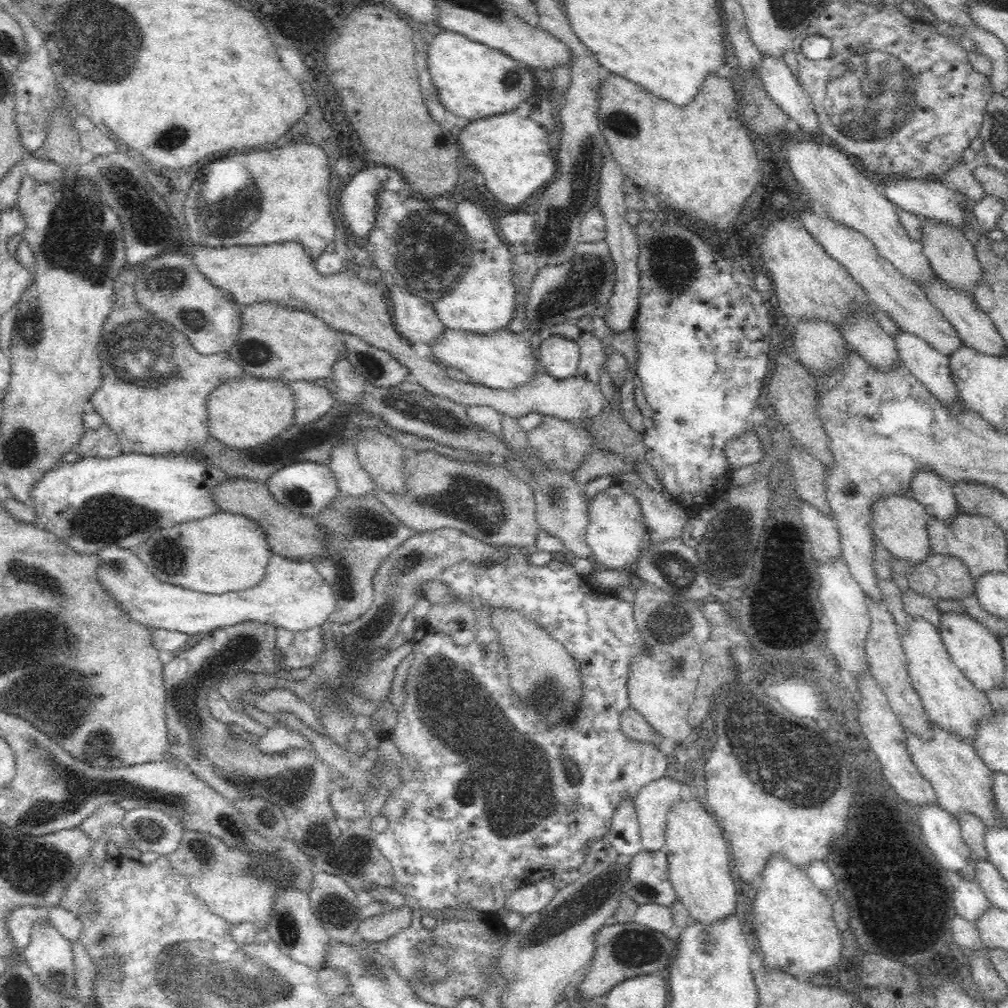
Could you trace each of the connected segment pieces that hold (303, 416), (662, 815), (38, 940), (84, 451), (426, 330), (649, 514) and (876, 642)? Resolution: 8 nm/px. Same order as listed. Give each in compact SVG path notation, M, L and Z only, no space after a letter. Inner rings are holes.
M286 382L288 388L296 396L296 424L308 424L324 414L328 414L334 406L334 392L324 388L324 384L318 382Z
M662 776L656 782L648 782L638 790L634 810L640 826L640 842L644 850L658 852L666 844L666 818L674 802L688 796L688 786L676 778Z
M52 922L48 924L42 924L42 926L34 926L34 934L32 934L32 942L28 944L26 950L22 950L22 958L26 960L26 964L30 966L32 974L40 980L40 984L46 988L46 990L52 990L56 994L62 994L62 996L72 996L76 998L78 992L76 992L76 962L74 962L74 956L72 956L72 942L68 942L54 926Z
M88 408L84 412L86 432L82 442L74 448L74 454L82 458L114 458L122 454L122 446L118 442L116 432L106 424L98 412Z
M402 286L390 288L388 304L396 330L402 332L410 344L432 346L446 330L444 322L436 316L432 302L410 294Z
M626 472L622 476L612 476L612 482L620 480L618 486L624 486L630 490L636 500L642 504L640 510L644 514L644 522L648 526L652 542L664 542L670 538L682 540L684 526L688 522L688 510L680 506L674 498L662 496L646 484L638 472Z
M866 596L866 606L868 606L868 614L872 618L872 628L870 628L866 644L864 644L864 654L866 654L870 674L878 680L882 692L888 696L890 710L894 712L894 716L898 716L898 720L904 724L904 728L908 728L912 734L916 734L918 738L928 742L934 736L932 726L930 726L932 720L930 720L928 712L924 710L924 704L922 704L920 696L916 694L916 688L912 686L912 682L908 678L908 668L906 668L908 658L906 658L902 642L900 642L898 624L884 602L874 602L874 600L870 600L870 596Z

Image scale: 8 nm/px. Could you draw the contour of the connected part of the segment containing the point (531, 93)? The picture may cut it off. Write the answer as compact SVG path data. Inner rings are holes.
M436 30L436 38L428 50L428 72L444 108L468 120L510 114L518 110L522 102L536 100L536 80L530 66L520 66L520 60L484 42L474 42L466 38L466 34Z

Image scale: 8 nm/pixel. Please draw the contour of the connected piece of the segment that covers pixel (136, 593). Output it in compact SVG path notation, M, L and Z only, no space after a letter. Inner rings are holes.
M106 546L98 552L102 568L98 570L98 582L106 594L116 600L116 606L124 610L134 622L150 626L150 628L164 628L164 630L178 630L190 636L208 634L222 626L236 626L240 622L258 622L270 624L276 630L290 630L302 632L312 630L314 626L324 626L330 616L338 608L338 598L330 584L318 574L312 562L306 560L292 560L274 554L272 562L268 564L268 574L258 586L252 590L238 590L238 592L222 592L222 594L202 594L196 590L186 590L182 586L172 586L154 578L148 572L144 562L132 552L122 546Z

